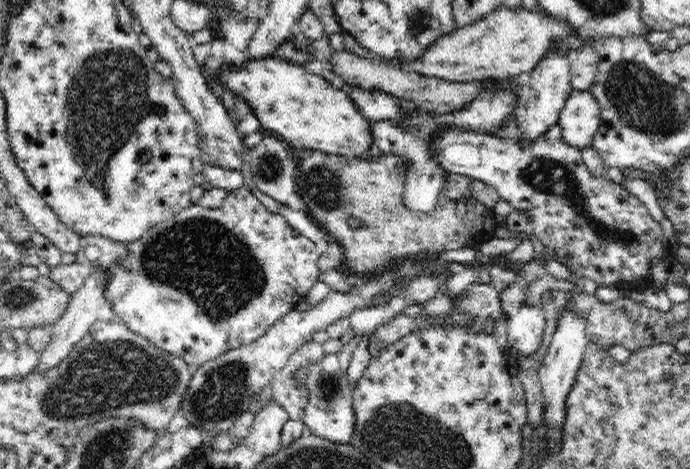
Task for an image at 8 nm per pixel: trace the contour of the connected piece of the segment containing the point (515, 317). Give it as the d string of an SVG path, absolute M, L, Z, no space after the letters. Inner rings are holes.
M522 306L518 314L510 314L505 320L511 348L520 356L534 356L542 348L546 334L546 318L542 309Z

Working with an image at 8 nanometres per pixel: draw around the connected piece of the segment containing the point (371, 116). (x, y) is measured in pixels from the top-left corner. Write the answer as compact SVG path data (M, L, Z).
M347 90L353 100L361 107L361 112L369 120L400 120L404 114L399 110L398 100L377 92L361 92L361 90Z

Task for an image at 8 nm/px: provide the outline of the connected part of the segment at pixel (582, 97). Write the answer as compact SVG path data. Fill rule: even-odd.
M571 90L559 121L565 142L579 148L591 147L602 124L602 110L594 95Z

